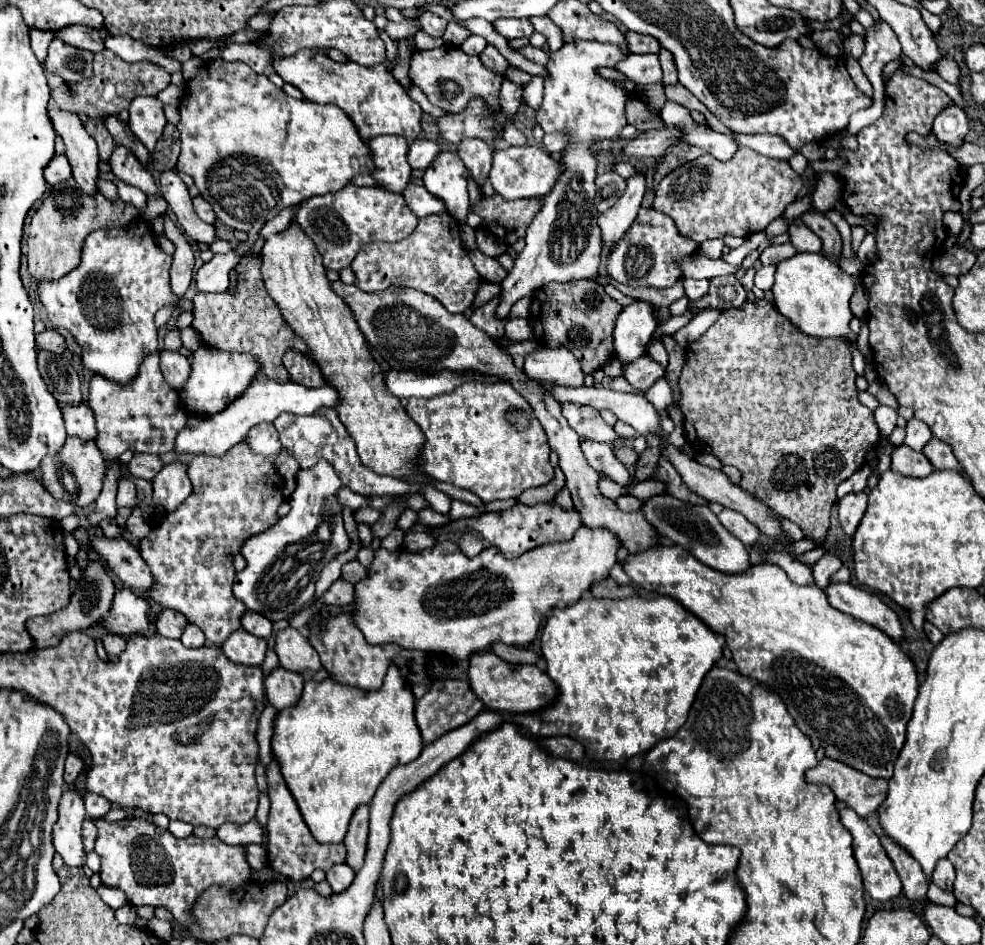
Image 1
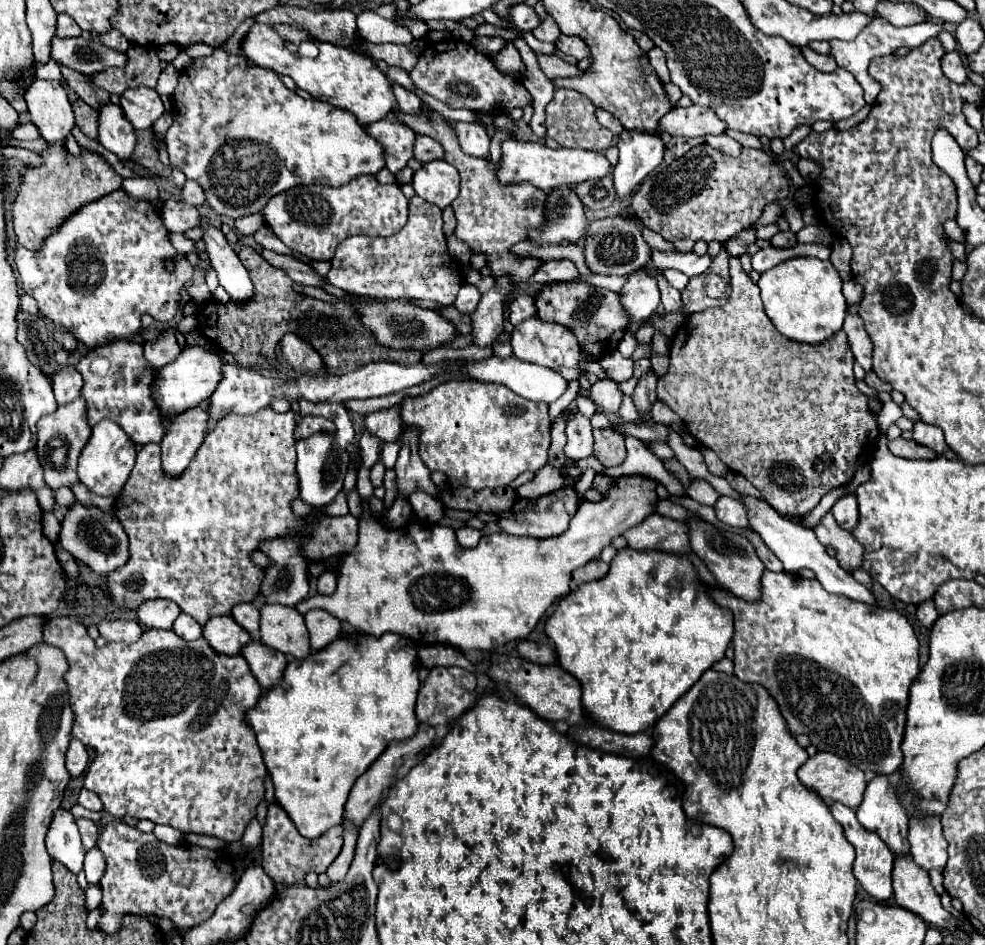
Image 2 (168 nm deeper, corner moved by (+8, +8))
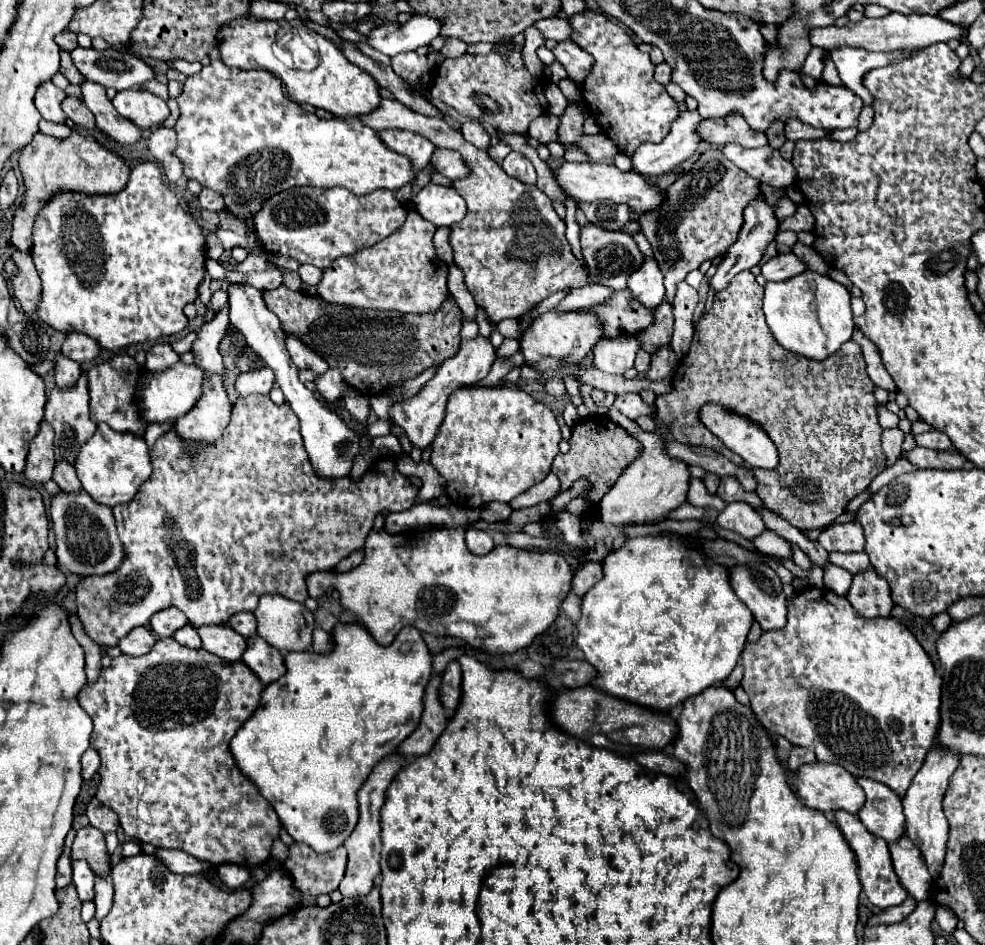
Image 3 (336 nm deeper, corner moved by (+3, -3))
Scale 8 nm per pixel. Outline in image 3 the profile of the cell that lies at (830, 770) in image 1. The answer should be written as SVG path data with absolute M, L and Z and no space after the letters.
M804 764L798 770L798 788L796 794L802 798L802 802L808 808L820 810L820 812L830 812L830 810L846 810L852 814L858 814L858 810L864 806L866 796L862 786L856 782L856 778L852 774L848 774L848 770L844 770L842 766L836 764Z

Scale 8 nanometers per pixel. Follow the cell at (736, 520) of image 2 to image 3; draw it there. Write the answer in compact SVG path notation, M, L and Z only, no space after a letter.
M732 502L728 504L720 514L718 514L718 526L726 528L726 530L732 530L740 536L744 536L746 540L752 540L756 538L758 534L762 534L766 530L760 514L744 504L744 502Z

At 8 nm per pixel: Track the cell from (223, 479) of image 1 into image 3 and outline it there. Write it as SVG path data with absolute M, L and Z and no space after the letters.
M256 394L256 396L246 396L246 398L238 398L238 402L234 404L232 410L232 418L228 428L224 430L224 436L214 444L204 448L200 454L196 454L196 458L188 458L184 454L184 444L178 440L178 436L170 430L164 432L158 440L156 446L152 450L152 474L148 478L148 482L144 482L144 486L140 486L136 498L132 498L132 502L124 504L124 506L116 506L114 508L114 518L116 518L116 526L118 526L118 534L120 540L124 544L126 550L126 558L122 562L122 566L112 572L112 574L104 574L104 576L90 576L84 578L78 588L76 588L76 606L78 606L78 616L86 628L86 634L100 646L116 646L116 642L126 636L132 628L136 626L146 626L150 622L150 616L164 610L164 608L178 608L186 614L186 618L190 620L192 626L208 626L208 624L226 624L228 618L232 618L238 612L254 612L258 606L260 596L264 594L280 594L284 598L296 600L296 602L304 602L308 598L306 592L306 584L304 578L312 572L318 570L332 570L342 558L346 558L348 554L360 550L364 546L364 538L368 536L368 532L374 526L374 518L378 512L386 510L386 512L402 512L408 510L414 504L416 498L416 490L412 490L410 482L406 480L406 476L402 476L396 470L396 462L394 458L380 458L376 462L376 472L368 472L364 474L364 478L360 482L352 482L350 478L338 478L336 482L330 480L322 480L314 474L306 450L302 446L302 436L300 436L300 428L298 428L298 418L292 412L292 408L288 404L276 406L268 396L264 394Z

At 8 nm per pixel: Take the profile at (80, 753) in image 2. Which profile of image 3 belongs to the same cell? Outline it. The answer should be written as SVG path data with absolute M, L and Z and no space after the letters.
M88 748L84 754L82 754L82 778L84 780L90 780L94 776L94 772L98 770L100 766L100 758L98 758L98 752L94 748Z

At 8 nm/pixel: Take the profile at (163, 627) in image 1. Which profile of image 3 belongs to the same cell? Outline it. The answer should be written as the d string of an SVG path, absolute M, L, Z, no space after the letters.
M166 608L166 610L160 610L156 612L152 618L150 618L150 628L152 632L158 636L158 638L168 638L168 636L174 636L174 632L182 626L188 624L188 618L176 610L176 608Z

